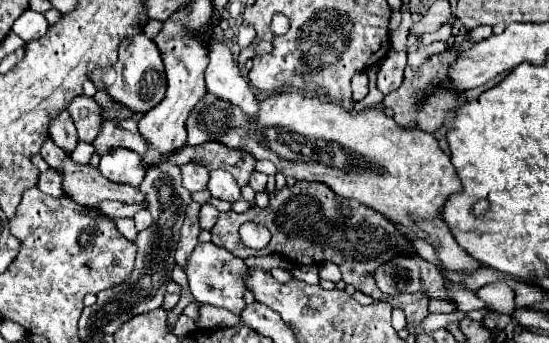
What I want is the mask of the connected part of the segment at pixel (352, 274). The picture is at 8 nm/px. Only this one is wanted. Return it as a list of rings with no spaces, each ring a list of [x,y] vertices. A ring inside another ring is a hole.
[[[297,182],[291,188],[289,186],[283,186],[281,190],[273,188],[269,196],[269,206],[265,210],[249,208],[243,214],[237,214],[233,210],[221,212],[215,226],[211,228],[211,242],[243,260],[249,256],[267,256],[267,254],[281,254],[299,266],[329,260],[339,266],[345,284],[351,284],[355,290],[371,296],[373,300],[385,300],[393,308],[401,308],[409,324],[415,326],[429,314],[427,296],[423,294],[419,296],[419,292],[403,296],[383,296],[383,292],[379,292],[379,288],[375,288],[371,280],[371,272],[379,264],[391,260],[391,256],[399,256],[399,252],[409,252],[411,244],[395,230],[395,226],[385,216],[371,210],[369,206],[359,204],[357,200],[345,200],[335,196],[329,188],[323,188],[323,184]],[[243,222],[263,224],[271,232],[271,242],[263,250],[247,248],[237,232]]]

